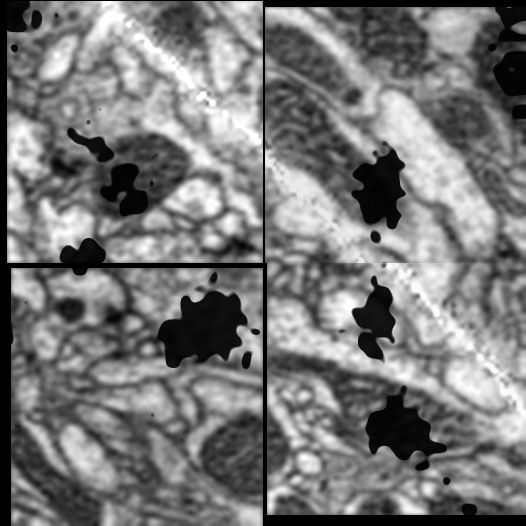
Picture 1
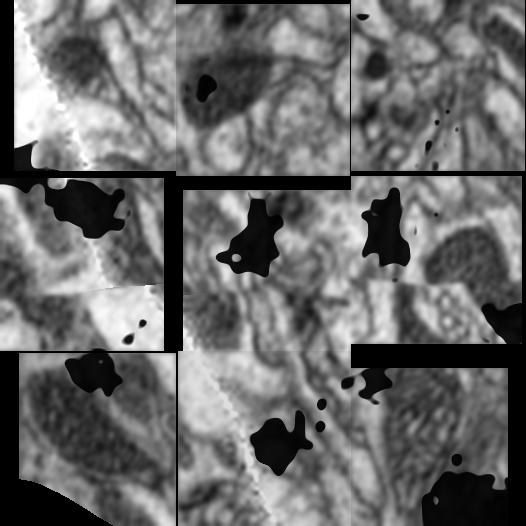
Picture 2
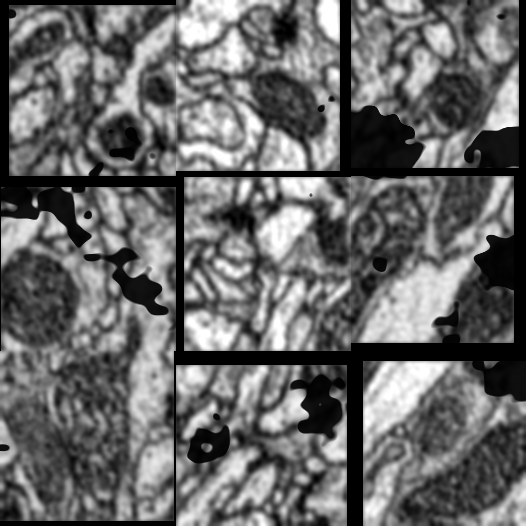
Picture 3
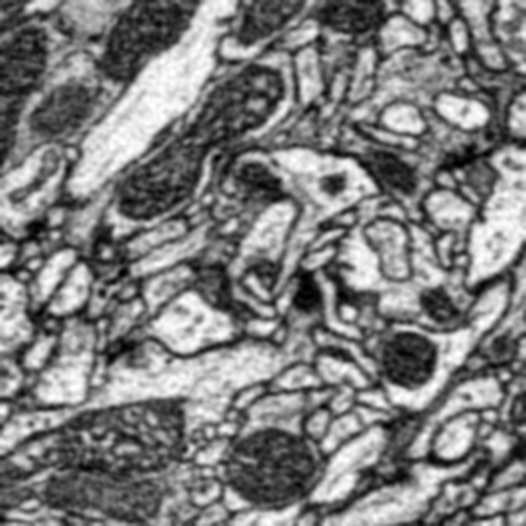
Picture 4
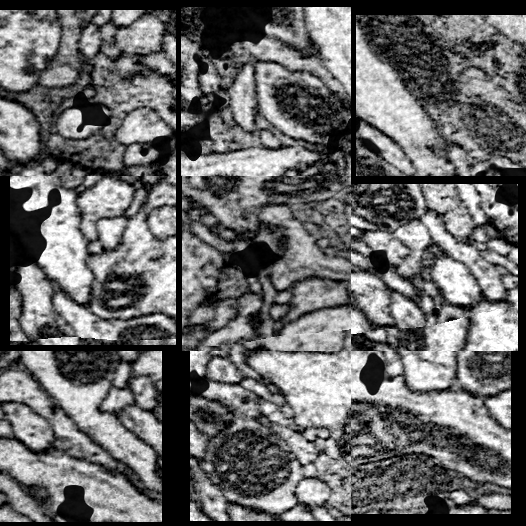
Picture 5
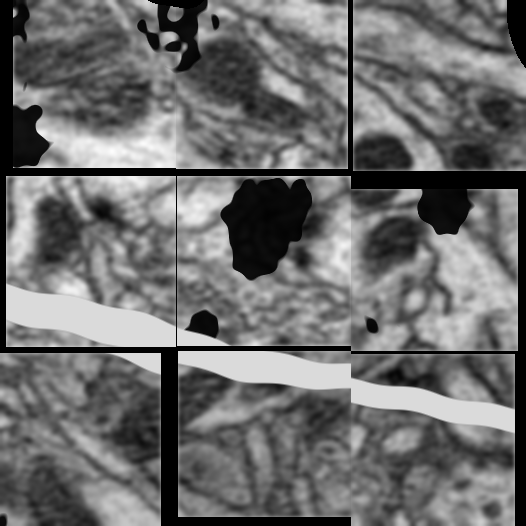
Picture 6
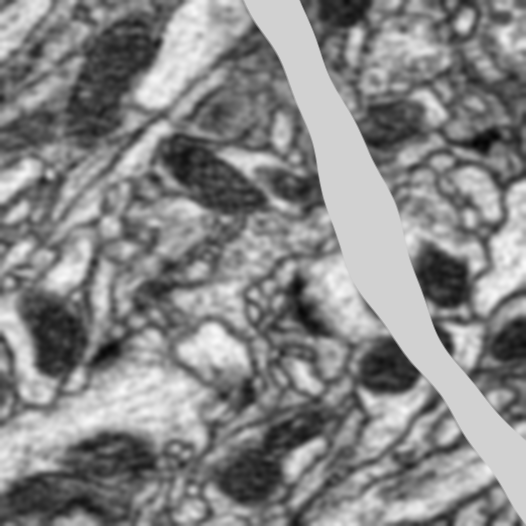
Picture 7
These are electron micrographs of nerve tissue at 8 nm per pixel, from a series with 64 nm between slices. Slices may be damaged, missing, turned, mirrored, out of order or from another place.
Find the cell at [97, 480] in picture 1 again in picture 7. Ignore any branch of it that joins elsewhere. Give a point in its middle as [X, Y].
[499, 397]

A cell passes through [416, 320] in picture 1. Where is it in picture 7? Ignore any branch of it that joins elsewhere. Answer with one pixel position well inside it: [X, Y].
[183, 223]

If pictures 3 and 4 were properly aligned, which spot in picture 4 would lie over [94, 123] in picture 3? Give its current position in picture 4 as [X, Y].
[428, 383]

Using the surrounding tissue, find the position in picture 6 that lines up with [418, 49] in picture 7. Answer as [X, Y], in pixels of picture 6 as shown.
[352, 503]

